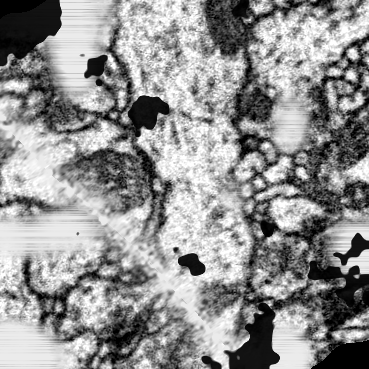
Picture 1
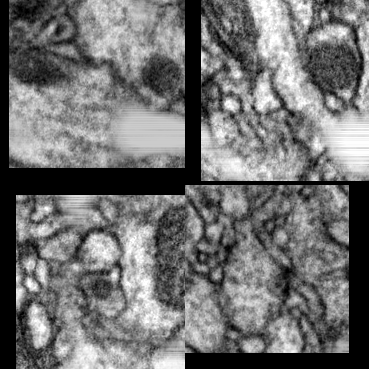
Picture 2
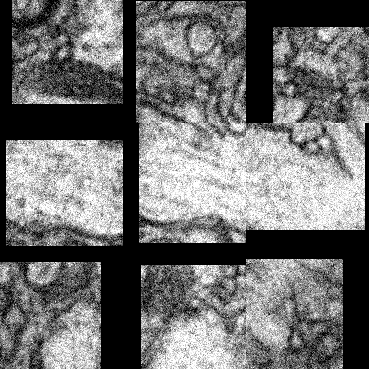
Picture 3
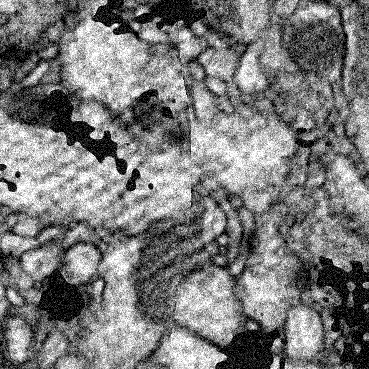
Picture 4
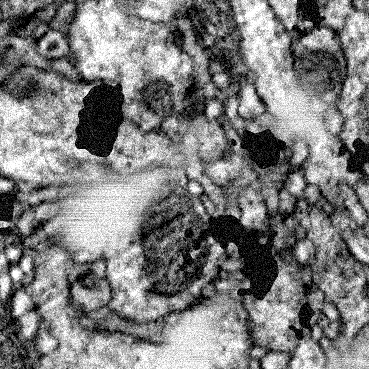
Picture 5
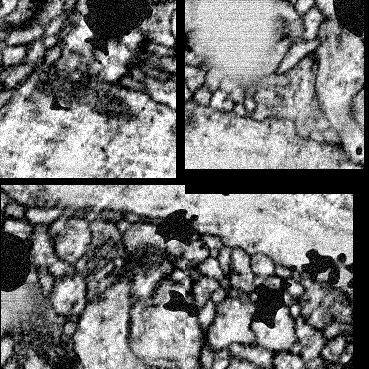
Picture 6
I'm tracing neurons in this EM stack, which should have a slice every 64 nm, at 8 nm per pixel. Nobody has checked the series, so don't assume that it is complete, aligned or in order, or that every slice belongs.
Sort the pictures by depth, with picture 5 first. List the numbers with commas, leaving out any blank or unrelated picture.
5, 2, 4, 1, 3, 6

